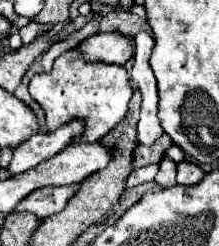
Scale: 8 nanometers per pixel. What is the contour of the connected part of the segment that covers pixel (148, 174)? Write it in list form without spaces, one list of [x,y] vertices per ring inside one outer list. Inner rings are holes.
[[[149,165],[149,167],[141,167],[141,169],[133,169],[131,175],[127,177],[125,185],[127,189],[129,187],[135,187],[135,185],[141,185],[141,183],[147,183],[147,181],[153,181],[155,179],[155,173],[157,173],[157,165]]]

